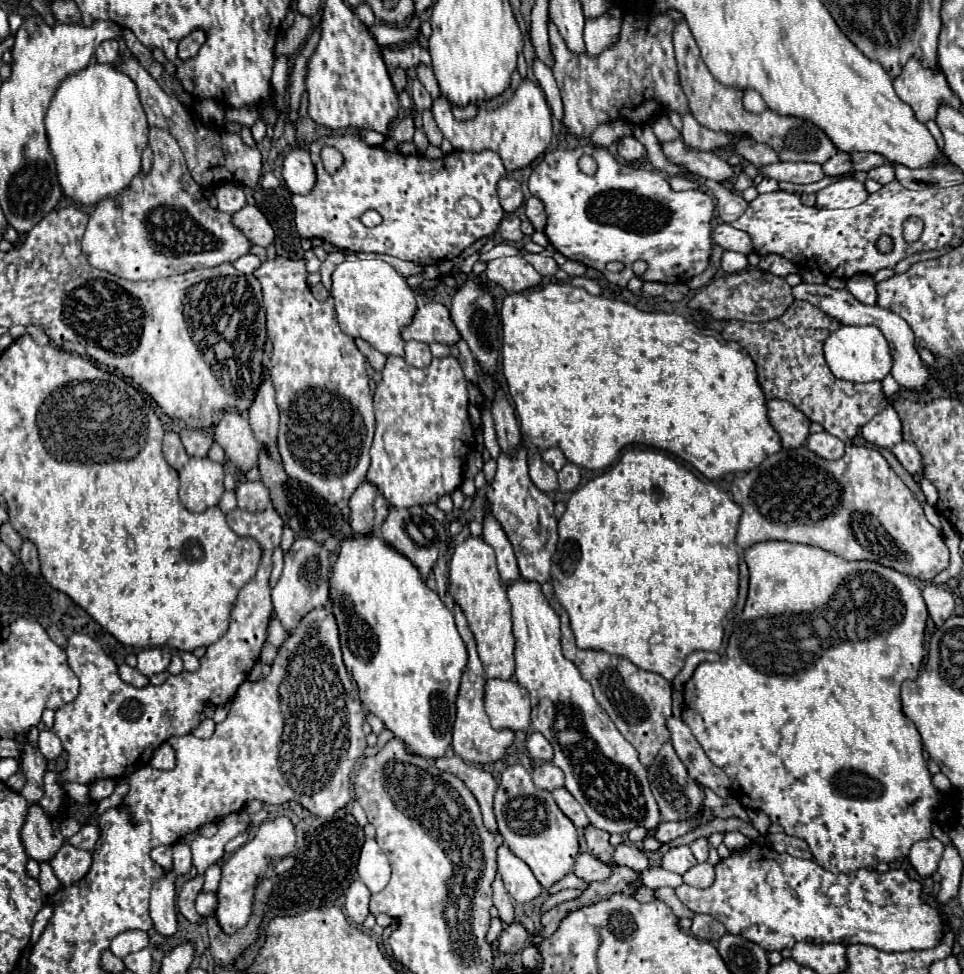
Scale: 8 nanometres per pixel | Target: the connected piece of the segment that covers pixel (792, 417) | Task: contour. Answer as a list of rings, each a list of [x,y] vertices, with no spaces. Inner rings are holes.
[[[770,399],[766,403],[766,407],[768,407],[770,425],[780,435],[784,449],[800,447],[806,443],[810,421],[792,403],[780,401],[780,399]]]

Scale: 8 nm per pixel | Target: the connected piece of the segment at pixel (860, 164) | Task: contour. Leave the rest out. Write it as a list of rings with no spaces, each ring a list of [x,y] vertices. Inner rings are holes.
[[[854,151],[850,155],[852,155],[852,169],[854,171],[870,171],[870,169],[880,167],[880,165],[886,163],[886,157],[882,157],[878,153],[860,153],[860,151]]]

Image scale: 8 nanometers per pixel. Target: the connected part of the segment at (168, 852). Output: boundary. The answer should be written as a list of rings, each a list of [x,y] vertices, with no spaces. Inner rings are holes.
[[[154,847],[150,851],[150,857],[160,865],[164,867],[166,871],[172,867],[172,849],[170,847]]]

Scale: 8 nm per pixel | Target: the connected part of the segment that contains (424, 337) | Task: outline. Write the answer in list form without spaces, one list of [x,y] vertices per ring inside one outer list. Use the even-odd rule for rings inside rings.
[[[426,303],[416,313],[408,327],[402,329],[404,341],[424,341],[424,343],[446,343],[452,345],[460,339],[458,329],[450,319],[450,311],[440,303]]]

